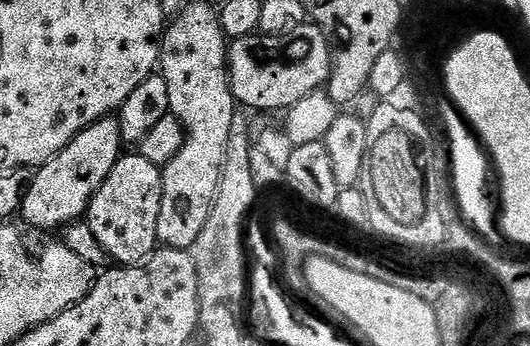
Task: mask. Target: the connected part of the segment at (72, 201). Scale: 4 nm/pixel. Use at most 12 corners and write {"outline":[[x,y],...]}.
{"outline":[[118,117],[89,124],[34,171],[21,215],[62,231],[124,150]]}

